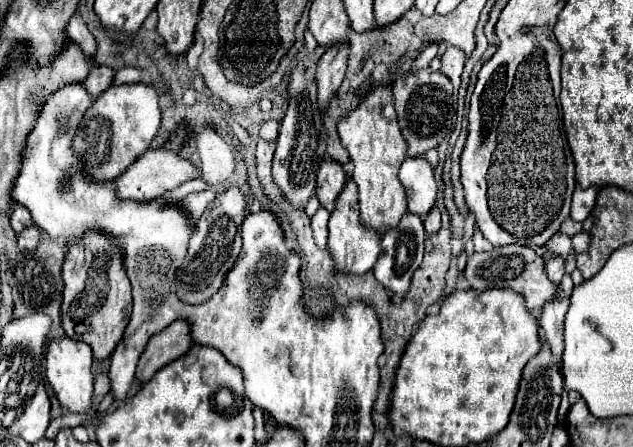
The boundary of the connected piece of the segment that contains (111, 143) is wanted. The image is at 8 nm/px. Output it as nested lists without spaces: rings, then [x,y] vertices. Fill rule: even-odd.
[[[134,83],[108,87],[84,113],[72,139],[72,151],[82,161],[84,175],[94,183],[114,181],[136,155],[142,155],[160,129],[158,93],[152,85]]]

